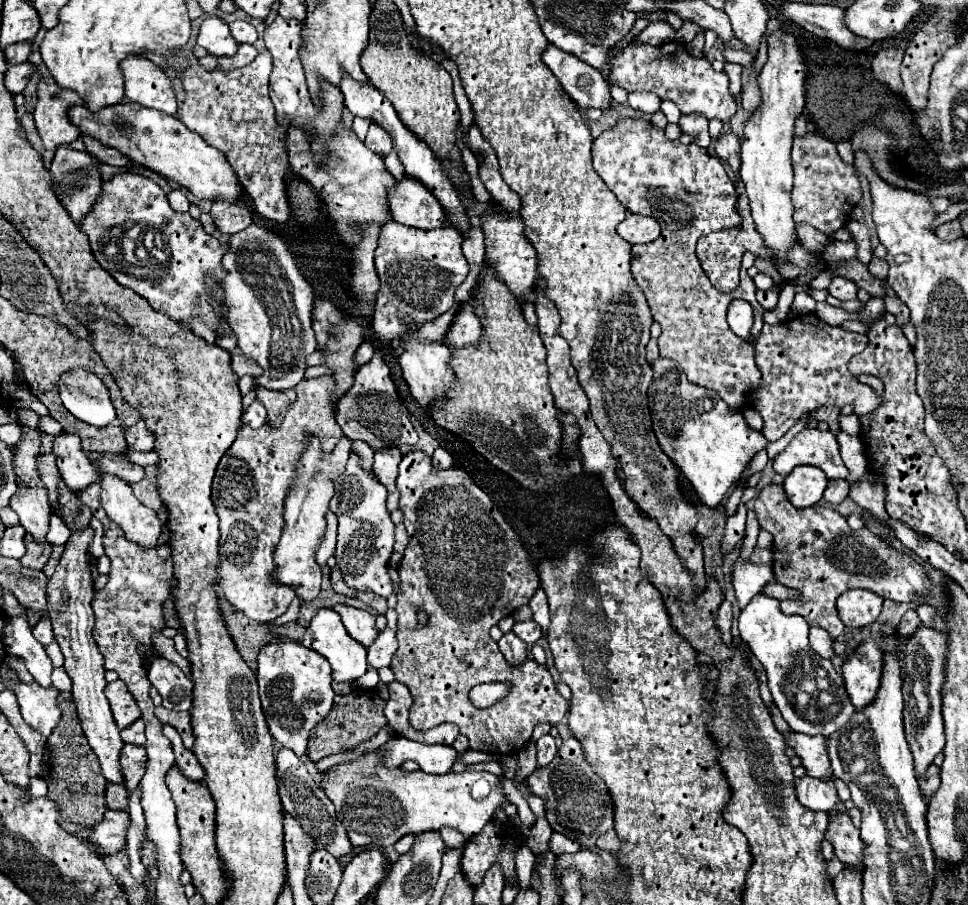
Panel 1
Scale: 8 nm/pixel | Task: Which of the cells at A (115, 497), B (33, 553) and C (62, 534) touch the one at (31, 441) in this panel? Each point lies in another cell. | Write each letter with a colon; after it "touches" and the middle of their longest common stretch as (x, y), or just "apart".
A: apart
B: touches (35, 539)
C: touches (48, 525)

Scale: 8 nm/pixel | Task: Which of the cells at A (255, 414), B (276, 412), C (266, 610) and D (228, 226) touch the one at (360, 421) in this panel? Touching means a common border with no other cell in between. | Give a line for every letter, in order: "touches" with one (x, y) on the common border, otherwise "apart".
A: apart
B: apart
C: touches (339, 425)
D: apart

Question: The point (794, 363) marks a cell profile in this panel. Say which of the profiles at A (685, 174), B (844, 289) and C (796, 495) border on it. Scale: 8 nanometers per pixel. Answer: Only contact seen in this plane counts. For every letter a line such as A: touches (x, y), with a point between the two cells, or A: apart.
A: touches (756, 366)
B: apart
C: apart

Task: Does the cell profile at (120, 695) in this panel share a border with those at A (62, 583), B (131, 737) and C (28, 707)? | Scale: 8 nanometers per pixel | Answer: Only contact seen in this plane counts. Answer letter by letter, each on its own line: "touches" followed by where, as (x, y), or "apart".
A: touches (110, 708)
B: touches (130, 723)
C: apart

